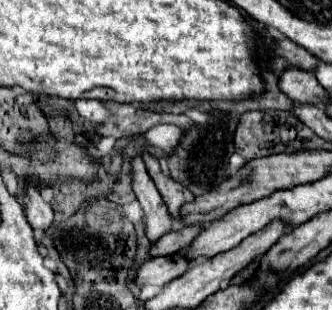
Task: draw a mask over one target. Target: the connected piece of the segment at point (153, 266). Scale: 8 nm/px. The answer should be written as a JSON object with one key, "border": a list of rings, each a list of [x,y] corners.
{"border":[[[180,255],[146,259],[138,267],[134,283],[138,287],[144,287],[144,285],[164,285],[164,283],[170,283],[172,279],[180,277],[188,269],[188,265],[190,263],[186,259],[182,259]]]}

